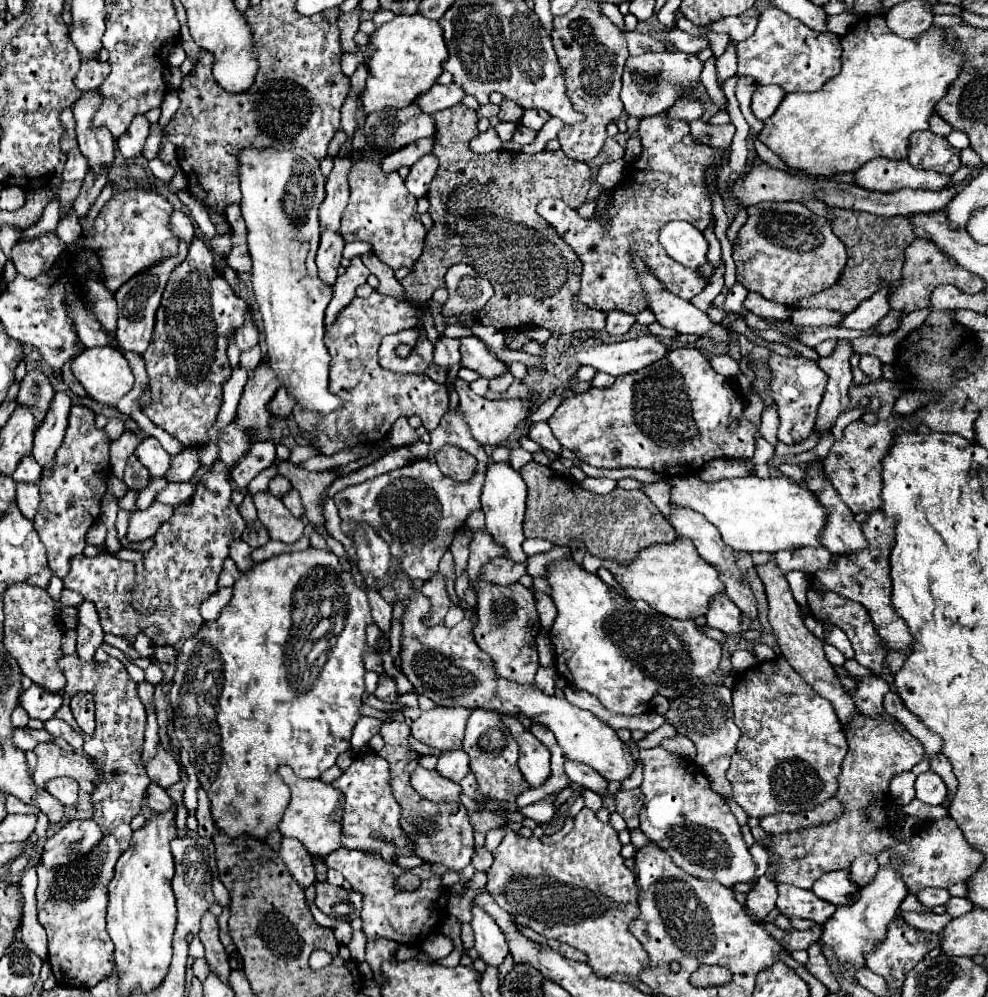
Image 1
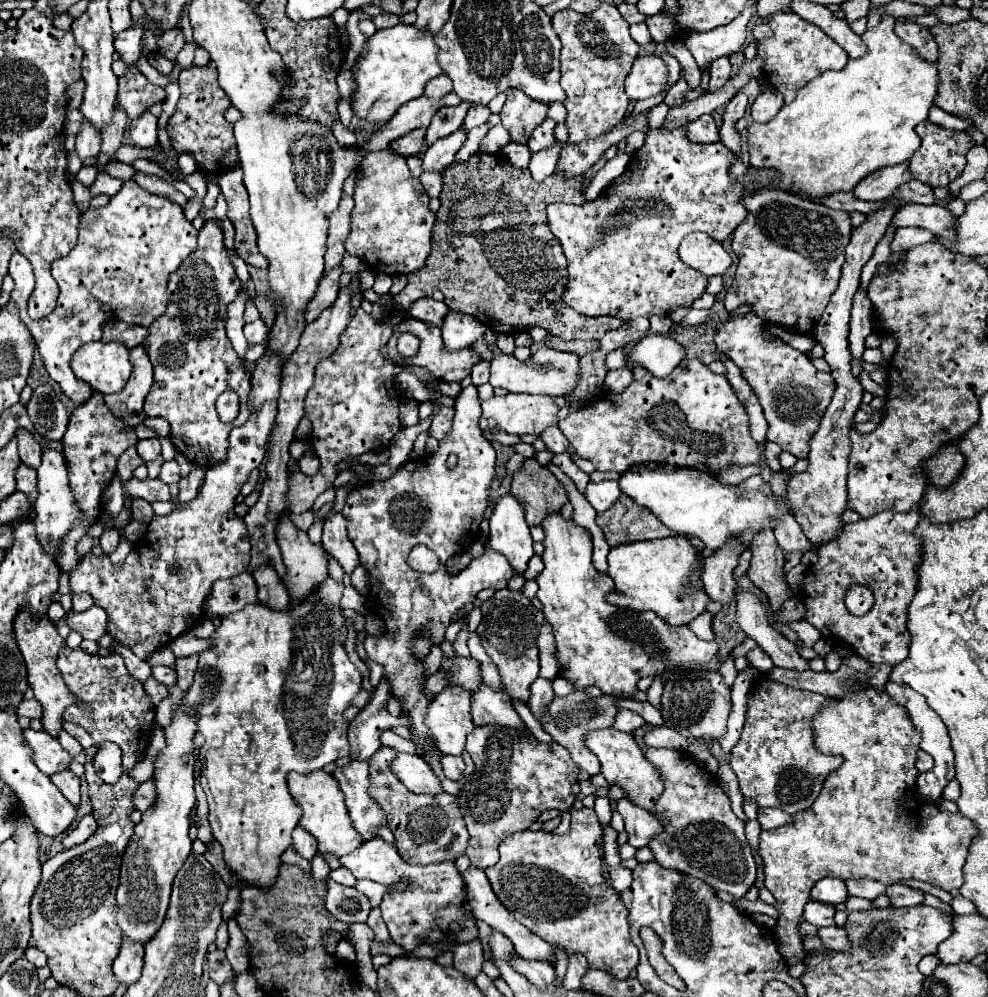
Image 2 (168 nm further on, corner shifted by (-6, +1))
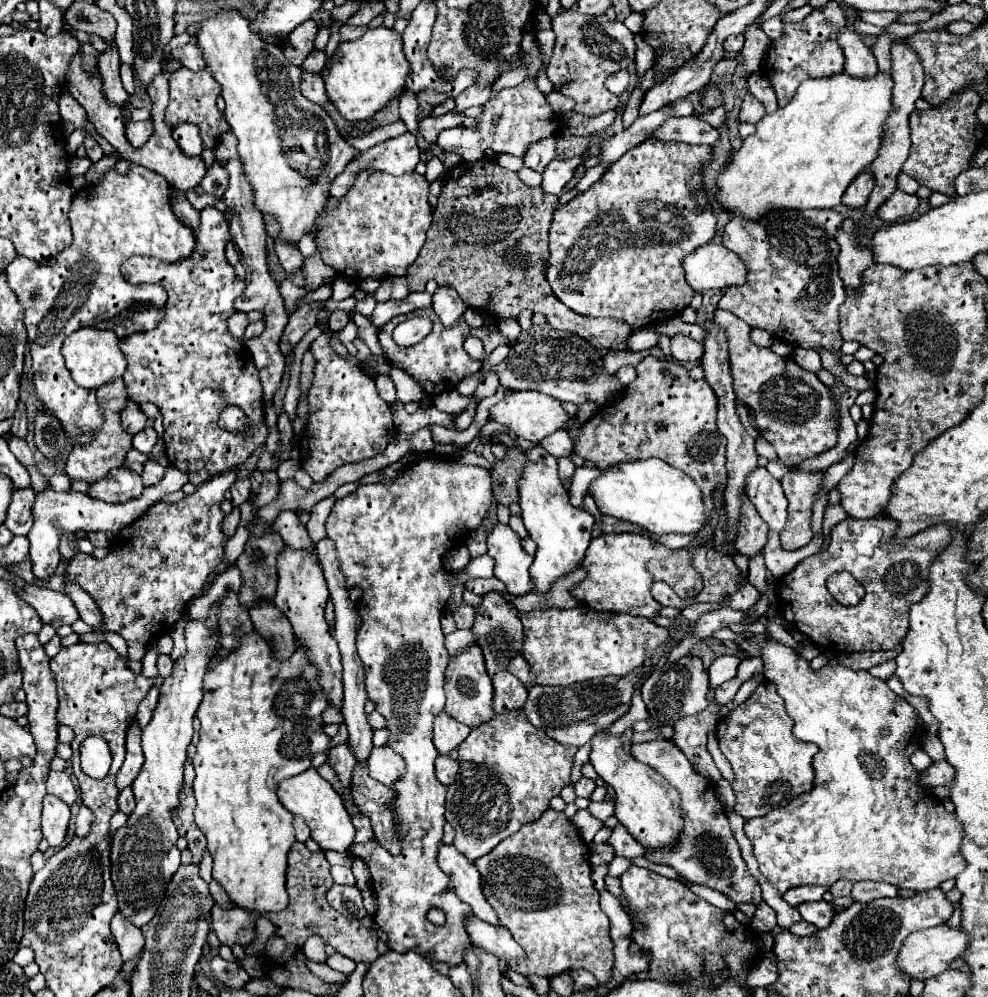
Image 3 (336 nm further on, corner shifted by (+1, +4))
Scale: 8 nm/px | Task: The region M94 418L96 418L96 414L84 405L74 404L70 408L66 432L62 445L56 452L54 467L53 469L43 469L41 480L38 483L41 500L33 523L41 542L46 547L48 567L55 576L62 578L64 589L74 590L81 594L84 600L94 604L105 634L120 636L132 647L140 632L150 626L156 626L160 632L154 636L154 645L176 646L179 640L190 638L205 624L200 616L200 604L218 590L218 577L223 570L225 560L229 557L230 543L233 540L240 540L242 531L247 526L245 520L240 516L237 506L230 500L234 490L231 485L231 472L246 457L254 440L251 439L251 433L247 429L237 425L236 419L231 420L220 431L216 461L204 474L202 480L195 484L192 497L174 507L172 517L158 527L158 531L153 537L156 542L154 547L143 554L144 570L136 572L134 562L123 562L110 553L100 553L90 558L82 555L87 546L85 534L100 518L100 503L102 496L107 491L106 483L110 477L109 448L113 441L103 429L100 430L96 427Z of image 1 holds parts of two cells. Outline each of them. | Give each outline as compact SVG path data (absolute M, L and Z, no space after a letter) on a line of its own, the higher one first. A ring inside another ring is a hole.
M74 404L69 411L67 428L60 448L56 452L53 469L43 469L38 483L40 502L38 512L33 519L34 527L47 551L48 567L55 576L64 579L70 573L71 561L81 556L87 546L85 534L100 518L102 496L106 490L107 479L110 477L109 448L112 440L103 429L96 427L96 414L84 405Z
M236 419L231 420L220 431L216 461L204 474L202 480L195 484L192 497L183 504L174 507L172 517L158 527L158 531L153 537L156 542L154 547L143 554L144 570L142 572L136 572L134 562L123 562L110 553L100 553L90 558L85 555L73 558L70 573L62 579L64 589L78 592L84 597L84 600L94 604L105 634L120 636L132 647L140 632L150 626L156 626L160 632L154 636L154 645L176 646L179 640L190 638L205 624L200 616L200 604L218 590L218 577L223 570L225 560L229 557L230 543L233 540L240 540L242 531L247 526L245 520L240 516L237 506L230 500L234 490L231 485L231 472L246 457L253 441L251 433L243 426L237 425Z

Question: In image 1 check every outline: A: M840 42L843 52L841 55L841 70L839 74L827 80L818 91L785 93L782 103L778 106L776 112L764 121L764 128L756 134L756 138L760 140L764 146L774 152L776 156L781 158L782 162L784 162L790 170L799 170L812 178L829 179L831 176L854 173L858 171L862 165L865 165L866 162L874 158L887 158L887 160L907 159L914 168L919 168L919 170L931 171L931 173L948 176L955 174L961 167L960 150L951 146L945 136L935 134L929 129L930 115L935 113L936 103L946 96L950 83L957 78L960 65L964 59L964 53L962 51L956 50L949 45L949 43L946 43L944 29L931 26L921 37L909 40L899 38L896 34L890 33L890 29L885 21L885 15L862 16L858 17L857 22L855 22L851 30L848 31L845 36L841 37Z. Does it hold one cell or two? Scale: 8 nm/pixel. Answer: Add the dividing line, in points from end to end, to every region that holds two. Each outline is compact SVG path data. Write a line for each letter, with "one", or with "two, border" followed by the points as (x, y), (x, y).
A: two, border (929, 129), (917, 130), (910, 136), (910, 143), (906, 154), (907, 158)

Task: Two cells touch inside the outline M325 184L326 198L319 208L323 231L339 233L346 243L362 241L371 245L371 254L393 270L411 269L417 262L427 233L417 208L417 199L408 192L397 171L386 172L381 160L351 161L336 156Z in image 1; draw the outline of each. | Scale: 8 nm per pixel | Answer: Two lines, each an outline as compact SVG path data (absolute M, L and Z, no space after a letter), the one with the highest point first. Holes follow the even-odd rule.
M336 156L332 171L325 184L326 198L319 208L319 224L323 231L340 233L341 219L349 202L348 173L353 161L350 158Z
M358 160L348 173L349 202L341 219L340 233L346 243L362 241L371 245L371 254L393 270L411 269L417 262L427 233L417 208L417 199L408 192L397 171L386 172L381 160Z

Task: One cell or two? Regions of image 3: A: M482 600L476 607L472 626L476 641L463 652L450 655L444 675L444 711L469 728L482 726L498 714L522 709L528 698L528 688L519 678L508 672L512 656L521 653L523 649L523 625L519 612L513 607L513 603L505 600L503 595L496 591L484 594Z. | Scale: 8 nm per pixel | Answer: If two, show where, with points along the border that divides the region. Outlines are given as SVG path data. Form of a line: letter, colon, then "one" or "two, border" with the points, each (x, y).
A: two, border (476, 641), (480, 647), (484, 666), (492, 685), (491, 706), (495, 715)

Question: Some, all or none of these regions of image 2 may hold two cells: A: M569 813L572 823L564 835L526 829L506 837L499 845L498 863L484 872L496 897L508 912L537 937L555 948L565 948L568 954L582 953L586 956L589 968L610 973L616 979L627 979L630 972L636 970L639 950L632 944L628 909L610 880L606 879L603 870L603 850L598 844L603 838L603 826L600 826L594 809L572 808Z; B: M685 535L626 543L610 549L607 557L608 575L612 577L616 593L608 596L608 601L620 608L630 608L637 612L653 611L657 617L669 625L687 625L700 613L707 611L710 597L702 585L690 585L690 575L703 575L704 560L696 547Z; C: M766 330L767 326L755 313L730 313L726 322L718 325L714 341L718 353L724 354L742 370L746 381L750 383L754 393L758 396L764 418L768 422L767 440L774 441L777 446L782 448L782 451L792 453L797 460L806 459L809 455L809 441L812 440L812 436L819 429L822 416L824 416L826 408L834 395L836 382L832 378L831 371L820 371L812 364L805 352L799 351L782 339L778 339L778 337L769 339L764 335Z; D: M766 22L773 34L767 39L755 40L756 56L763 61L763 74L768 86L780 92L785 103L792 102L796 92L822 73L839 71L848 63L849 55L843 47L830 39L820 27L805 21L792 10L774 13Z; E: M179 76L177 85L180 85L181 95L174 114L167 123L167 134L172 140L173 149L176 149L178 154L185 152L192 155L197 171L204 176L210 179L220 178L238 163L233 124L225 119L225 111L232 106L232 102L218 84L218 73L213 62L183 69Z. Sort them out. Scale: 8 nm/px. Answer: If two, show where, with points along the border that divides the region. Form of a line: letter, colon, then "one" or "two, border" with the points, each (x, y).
A: one
B: one
C: one
D: one
E: one

